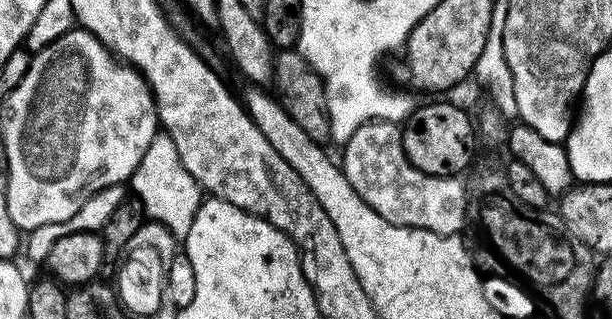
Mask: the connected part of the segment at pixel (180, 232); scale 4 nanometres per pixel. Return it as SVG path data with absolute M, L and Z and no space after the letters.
M158 132L143 155L142 162L135 167L131 178L132 196L143 203L146 218L150 222L167 227L167 231L174 239L184 239L191 231L191 223L199 211L203 200L201 184L183 167L183 159L179 157L179 151L175 149L175 143L168 133Z

